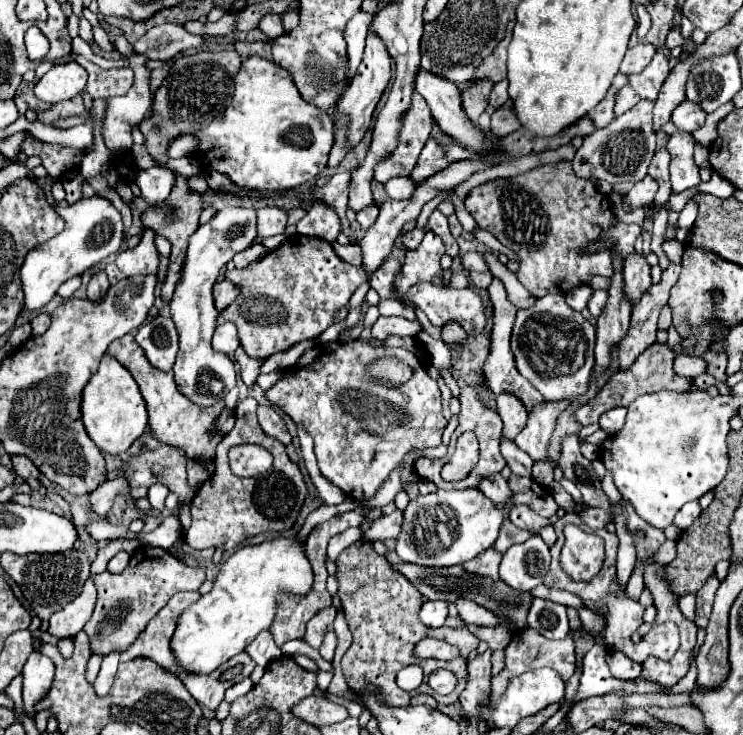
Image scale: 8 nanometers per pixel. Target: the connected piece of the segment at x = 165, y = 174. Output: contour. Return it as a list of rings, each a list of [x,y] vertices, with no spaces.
[[[150,167],[138,173],[136,185],[142,191],[142,199],[148,205],[156,205],[170,195],[170,189],[174,185],[174,173],[162,167]]]

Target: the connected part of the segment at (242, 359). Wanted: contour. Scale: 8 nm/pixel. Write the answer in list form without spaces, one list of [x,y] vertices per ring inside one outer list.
[[[242,347],[236,349],[234,360],[238,364],[242,381],[252,387],[256,383],[256,379],[260,374],[260,367],[264,360],[249,357]]]

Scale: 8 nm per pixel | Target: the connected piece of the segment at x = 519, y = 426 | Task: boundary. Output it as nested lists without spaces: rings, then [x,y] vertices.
[[[498,395],[496,397],[496,411],[504,421],[502,435],[506,439],[514,439],[526,425],[524,405],[514,395]]]

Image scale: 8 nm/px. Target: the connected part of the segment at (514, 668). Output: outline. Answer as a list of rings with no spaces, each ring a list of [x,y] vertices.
[[[568,607],[568,619],[570,619],[570,631],[568,637],[560,639],[560,641],[552,641],[546,639],[544,635],[532,631],[532,629],[522,629],[518,633],[514,633],[510,645],[504,649],[506,653],[506,667],[500,675],[496,675],[492,679],[492,699],[500,699],[500,695],[504,695],[504,687],[508,687],[508,679],[514,679],[516,675],[522,675],[524,671],[532,671],[538,667],[552,667],[556,669],[556,673],[568,681],[574,673],[576,673],[576,645],[574,645],[574,633],[582,631],[582,621],[578,617],[578,609]]]

